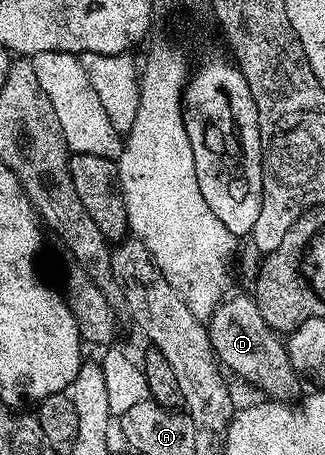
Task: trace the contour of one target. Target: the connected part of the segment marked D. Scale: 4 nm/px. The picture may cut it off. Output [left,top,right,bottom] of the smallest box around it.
[206,296,303,402]

